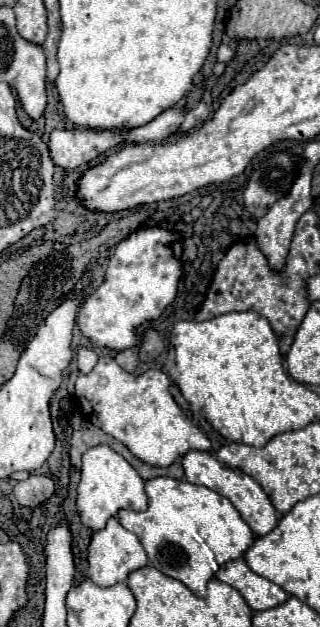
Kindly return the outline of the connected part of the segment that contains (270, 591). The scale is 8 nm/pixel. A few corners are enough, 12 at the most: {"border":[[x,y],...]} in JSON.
{"border":[[243,557],[215,577],[235,587],[253,611],[289,599],[279,585],[253,573]]}

